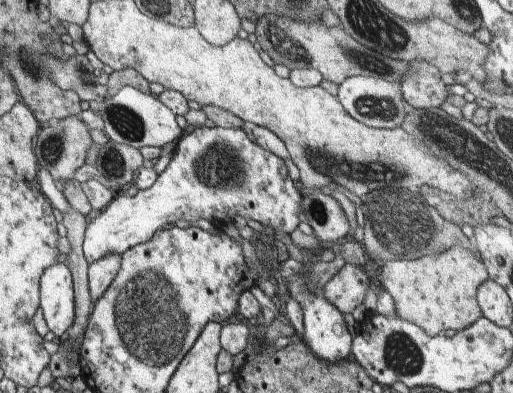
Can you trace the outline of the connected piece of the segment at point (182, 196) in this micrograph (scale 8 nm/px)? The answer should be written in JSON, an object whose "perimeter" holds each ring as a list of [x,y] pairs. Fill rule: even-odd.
{"perimeter":[[[198,127],[190,134],[181,137],[177,149],[164,172],[156,177],[156,182],[146,190],[139,190],[135,196],[116,195],[108,206],[95,214],[94,220],[87,224],[83,240],[83,253],[87,263],[92,264],[108,254],[121,254],[138,244],[148,242],[158,230],[174,225],[178,220],[195,222],[198,219],[208,220],[219,227],[230,224],[232,216],[240,216],[245,223],[250,223],[258,229],[272,233],[281,230],[291,234],[300,225],[299,213],[302,196],[294,186],[294,181],[288,174],[285,160],[277,154],[262,148],[248,137],[241,128]]]}

